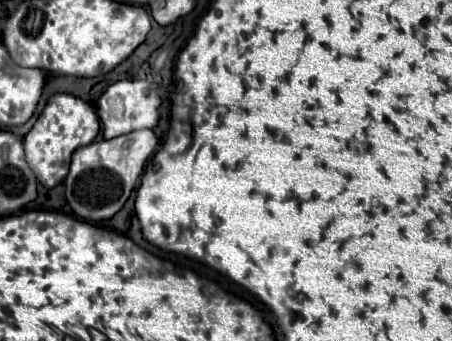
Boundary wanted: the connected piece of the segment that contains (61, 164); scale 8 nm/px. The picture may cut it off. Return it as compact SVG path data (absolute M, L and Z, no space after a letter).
M67 93L53 95L47 101L39 119L35 121L35 125L31 127L31 131L23 139L25 159L31 165L31 169L35 171L39 183L45 187L59 185L67 175L73 151L83 145L93 143L97 133L99 133L99 117L89 103L85 103L79 97L67 95Z

